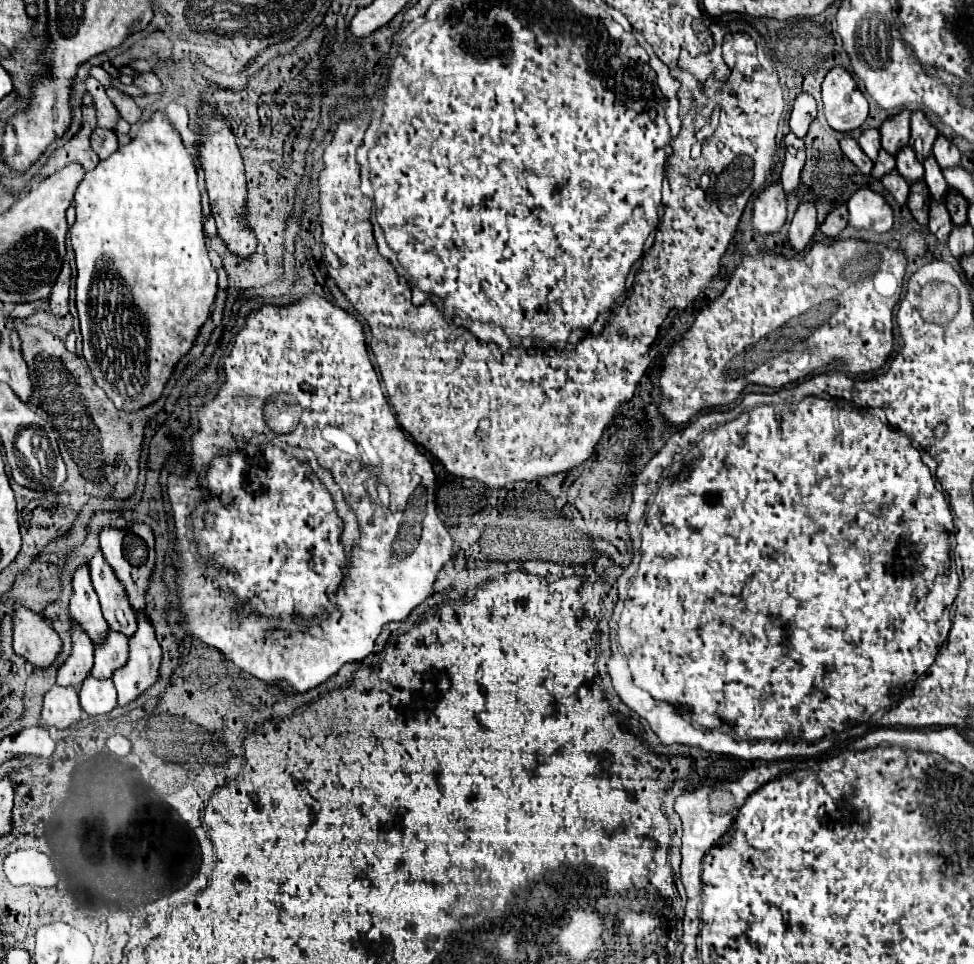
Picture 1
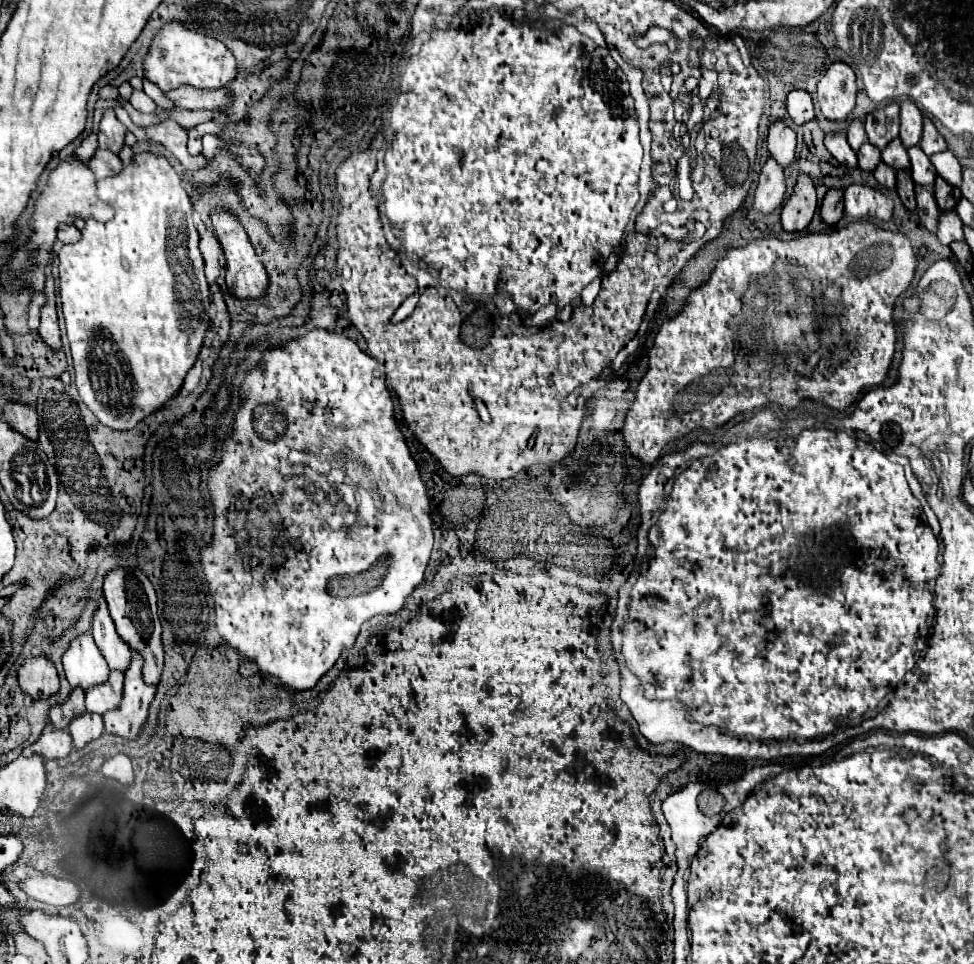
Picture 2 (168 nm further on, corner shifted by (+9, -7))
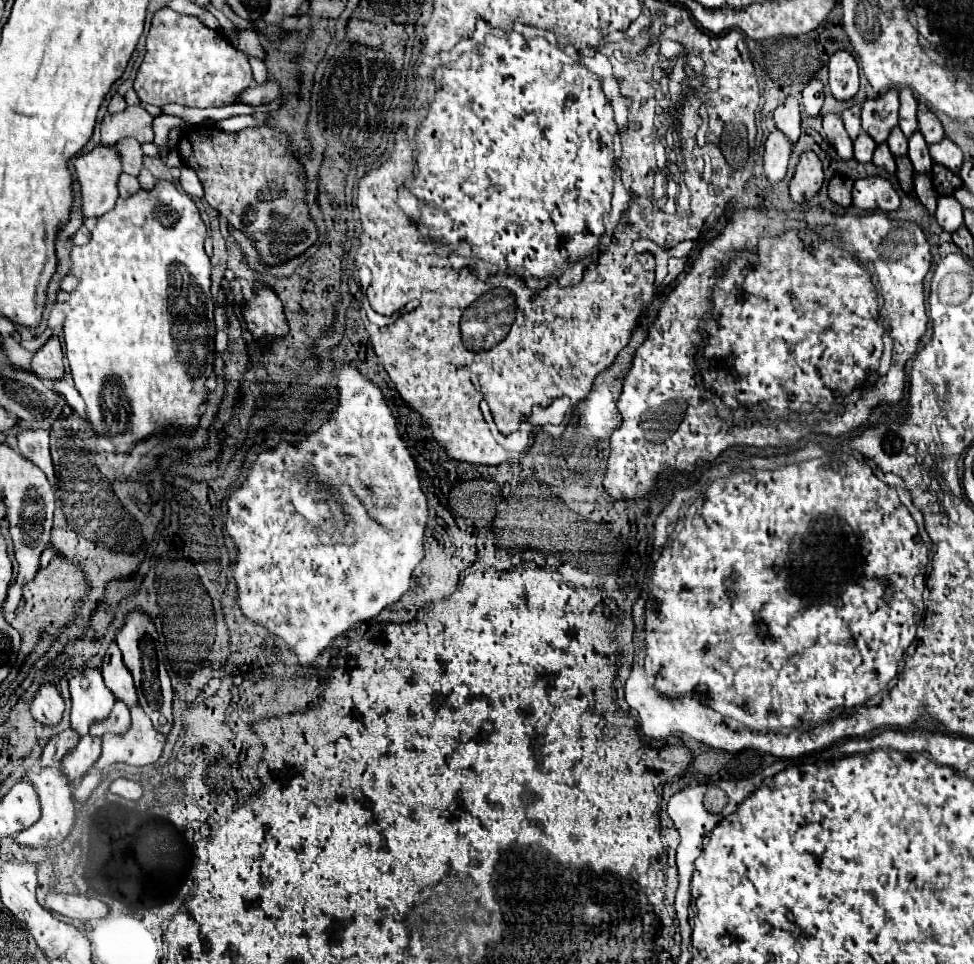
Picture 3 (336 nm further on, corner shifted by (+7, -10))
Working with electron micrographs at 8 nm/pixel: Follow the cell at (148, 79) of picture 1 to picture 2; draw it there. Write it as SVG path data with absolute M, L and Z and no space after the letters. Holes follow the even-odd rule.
M177 87L173 91L165 91L165 97L171 99L177 109L219 109L227 105L225 89Z

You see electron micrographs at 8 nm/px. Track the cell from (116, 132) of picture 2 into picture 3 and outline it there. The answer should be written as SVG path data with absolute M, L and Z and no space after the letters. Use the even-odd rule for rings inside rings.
M135 138L121 140L117 144L117 150L121 152L121 162L123 162L123 172L131 176L139 176L143 168L143 150L141 144Z

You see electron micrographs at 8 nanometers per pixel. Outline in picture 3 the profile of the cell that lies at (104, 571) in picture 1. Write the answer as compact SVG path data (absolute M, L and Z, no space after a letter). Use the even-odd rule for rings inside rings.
M117 644L109 646L101 670L103 670L103 682L113 692L115 700L121 700L127 708L133 708L137 704L135 684L133 684L131 674L127 672L127 668L123 664L123 658L119 656Z

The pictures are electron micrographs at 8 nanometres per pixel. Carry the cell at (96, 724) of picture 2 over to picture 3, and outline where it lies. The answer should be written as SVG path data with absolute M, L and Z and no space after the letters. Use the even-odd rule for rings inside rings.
M87 734L79 740L71 756L65 756L61 760L61 772L69 778L69 782L75 782L89 772L89 768L97 762L99 754L101 754L101 740Z

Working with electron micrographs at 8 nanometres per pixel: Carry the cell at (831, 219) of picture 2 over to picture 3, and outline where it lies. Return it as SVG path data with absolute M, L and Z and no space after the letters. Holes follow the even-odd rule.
M835 174L829 182L829 198L839 204L839 206L851 206L851 190L853 190L853 180Z

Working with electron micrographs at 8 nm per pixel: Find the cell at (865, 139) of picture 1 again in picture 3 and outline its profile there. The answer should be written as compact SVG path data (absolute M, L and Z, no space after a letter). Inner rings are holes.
M851 106L851 108L843 110L843 114L841 114L845 130L847 130L851 140L855 140L859 136L859 132L861 132L861 116L859 116L859 112L861 112L861 106Z

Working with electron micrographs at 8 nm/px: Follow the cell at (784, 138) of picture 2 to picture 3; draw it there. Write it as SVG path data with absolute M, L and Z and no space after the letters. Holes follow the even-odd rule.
M789 96L775 112L773 112L773 120L775 126L785 132L787 136L791 136L791 142L797 142L799 138L799 128L801 128L801 114L799 114L799 102L797 98Z

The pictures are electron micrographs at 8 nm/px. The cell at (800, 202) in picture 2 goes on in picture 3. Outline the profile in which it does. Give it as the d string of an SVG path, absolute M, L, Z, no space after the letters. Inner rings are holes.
M805 150L795 166L795 174L789 182L789 192L793 202L809 202L821 188L825 180L823 164L813 150Z

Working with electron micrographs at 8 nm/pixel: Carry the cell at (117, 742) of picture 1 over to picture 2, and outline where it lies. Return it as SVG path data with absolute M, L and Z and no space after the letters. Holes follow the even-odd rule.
M115 753L113 757L105 759L103 767L101 767L105 777L113 777L123 785L131 785L133 783L133 767L131 767L131 759L125 753Z

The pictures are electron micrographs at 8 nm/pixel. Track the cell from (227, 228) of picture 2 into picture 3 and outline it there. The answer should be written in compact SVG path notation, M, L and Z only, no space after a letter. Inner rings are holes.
M263 286L257 292L255 300L243 306L243 316L247 330L253 334L255 342L261 340L273 342L275 338L283 338L289 332L289 324L283 314L281 300L267 286Z

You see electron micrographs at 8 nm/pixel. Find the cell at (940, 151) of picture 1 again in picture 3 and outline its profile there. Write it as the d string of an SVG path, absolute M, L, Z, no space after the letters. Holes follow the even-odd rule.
M923 102L919 104L917 120L919 120L919 130L923 132L927 144L935 144L935 142L945 138L945 132L943 132L943 126L941 126L939 118Z

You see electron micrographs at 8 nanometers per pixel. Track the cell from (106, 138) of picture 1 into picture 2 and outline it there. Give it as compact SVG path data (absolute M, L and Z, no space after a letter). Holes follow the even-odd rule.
M97 149L95 155L91 157L89 161L89 169L93 171L93 175L97 179L103 179L103 177L109 177L113 173L119 173L121 171L121 161L115 153L109 153L107 149Z

